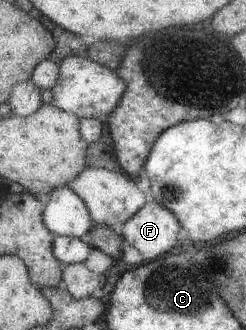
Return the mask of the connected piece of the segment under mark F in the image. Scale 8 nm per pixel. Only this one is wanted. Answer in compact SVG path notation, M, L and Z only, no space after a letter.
M147 201L125 224L123 235L145 260L157 258L173 250L179 232L178 217L160 205Z

